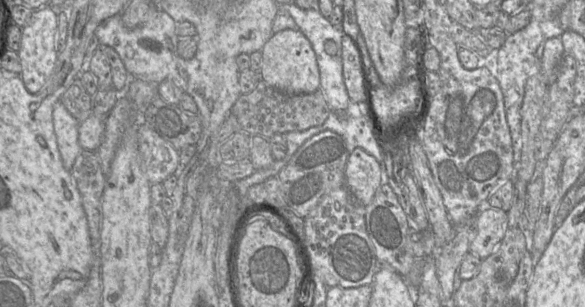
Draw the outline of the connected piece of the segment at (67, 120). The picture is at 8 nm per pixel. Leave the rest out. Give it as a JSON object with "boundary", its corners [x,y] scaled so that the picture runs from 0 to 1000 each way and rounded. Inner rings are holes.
{"boundary":[[[104,329],[92,342],[89,378],[106,528],[111,550],[120,557],[135,498],[144,489],[135,469],[137,394],[113,355]]]}

